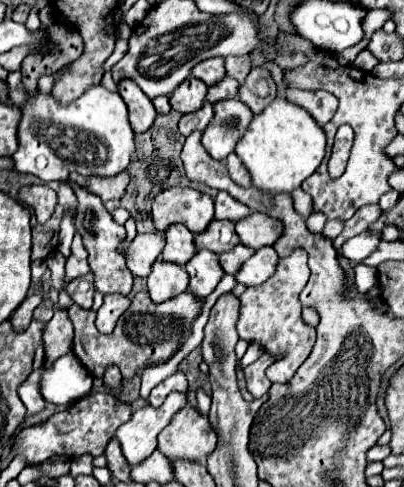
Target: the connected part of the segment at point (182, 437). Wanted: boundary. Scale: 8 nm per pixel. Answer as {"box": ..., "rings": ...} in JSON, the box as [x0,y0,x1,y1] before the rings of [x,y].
{"box":[159,404,217,462],"rings":[[[189,404],[173,416],[159,436],[159,450],[169,460],[203,462],[215,446],[217,432],[213,430],[209,416],[197,412]]]}

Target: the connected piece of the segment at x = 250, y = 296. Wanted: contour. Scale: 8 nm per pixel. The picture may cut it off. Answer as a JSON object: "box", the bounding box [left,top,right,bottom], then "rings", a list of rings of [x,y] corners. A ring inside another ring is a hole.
{"box":[237,250,317,382],"rings":[[[295,250],[289,258],[279,260],[277,272],[261,286],[247,288],[241,300],[241,320],[237,322],[239,338],[247,338],[247,342],[257,342],[265,352],[269,352],[275,360],[266,370],[266,376],[271,382],[289,382],[297,368],[307,360],[317,332],[313,326],[305,324],[301,318],[301,302],[299,294],[309,280],[309,266],[307,266],[307,252]]]}

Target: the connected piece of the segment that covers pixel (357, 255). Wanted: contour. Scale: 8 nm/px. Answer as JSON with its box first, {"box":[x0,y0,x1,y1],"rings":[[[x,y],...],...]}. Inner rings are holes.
{"box":[343,232,383,262],"rings":[[[363,232],[361,236],[351,238],[349,242],[343,244],[343,256],[347,256],[349,260],[357,262],[357,260],[365,260],[367,256],[371,256],[377,248],[377,244],[383,240],[381,232]]]}

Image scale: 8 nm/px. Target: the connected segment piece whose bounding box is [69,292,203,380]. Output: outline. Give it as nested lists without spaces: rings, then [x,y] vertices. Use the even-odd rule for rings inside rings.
[[[147,292],[135,294],[129,310],[117,322],[113,334],[105,336],[99,334],[95,328],[95,314],[93,310],[83,310],[81,306],[73,304],[69,308],[69,318],[75,326],[75,344],[73,352],[83,362],[83,366],[97,378],[103,378],[109,366],[119,366],[125,380],[131,380],[139,370],[149,366],[165,364],[183,342],[185,332],[191,330],[195,318],[201,314],[203,300],[191,292],[183,292],[163,304],[155,304]]]

